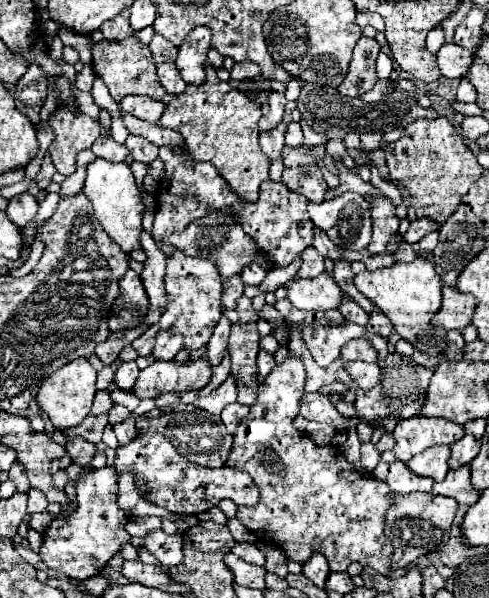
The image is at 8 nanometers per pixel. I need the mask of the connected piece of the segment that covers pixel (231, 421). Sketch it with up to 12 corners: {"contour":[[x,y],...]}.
{"contour":[[228,404],[220,416],[228,432],[250,412],[248,406]]}

